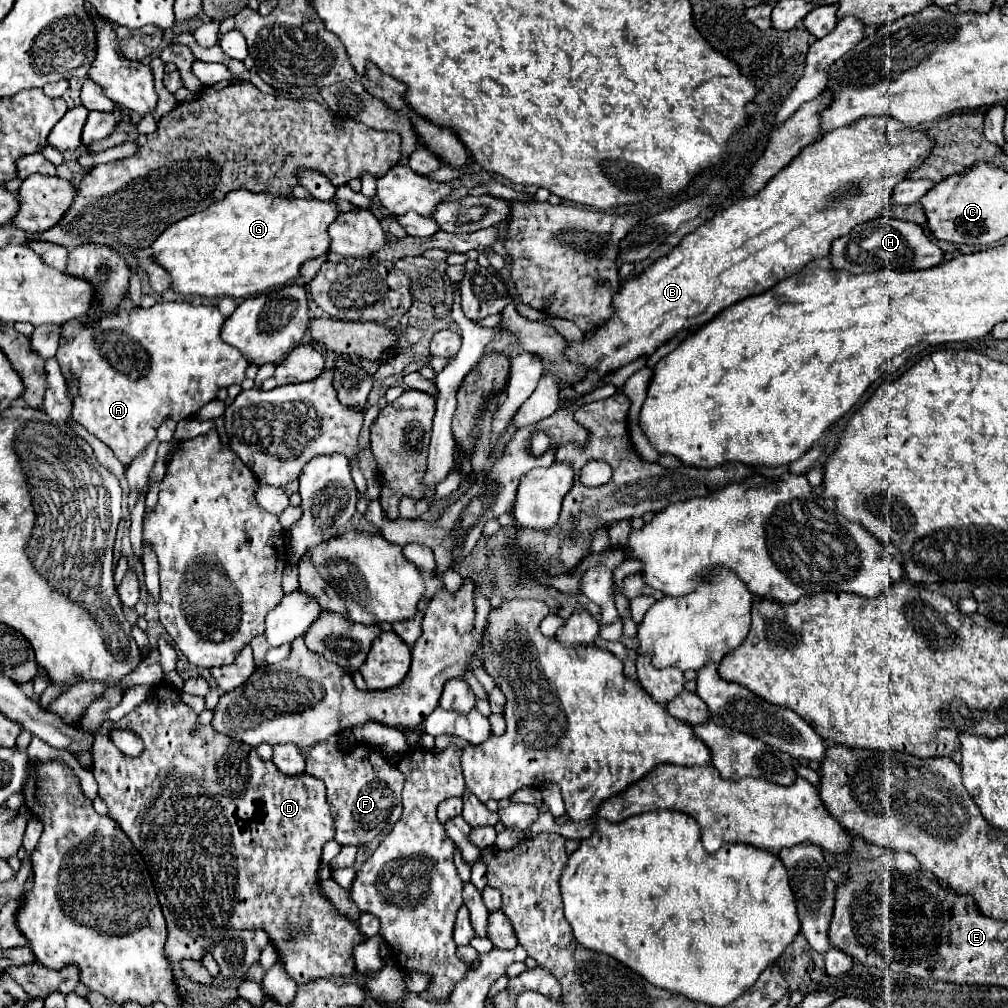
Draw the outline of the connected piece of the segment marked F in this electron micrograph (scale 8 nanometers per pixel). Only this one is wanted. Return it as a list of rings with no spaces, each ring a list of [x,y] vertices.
[[[319,742],[311,748],[307,756],[307,774],[321,778],[327,786],[327,802],[331,806],[331,816],[335,820],[335,840],[341,846],[363,846],[375,840],[377,836],[389,834],[393,824],[401,818],[401,790],[403,790],[403,772],[395,762],[387,760],[383,752],[367,742],[359,742],[359,746],[351,746],[351,750],[339,750],[339,744]]]

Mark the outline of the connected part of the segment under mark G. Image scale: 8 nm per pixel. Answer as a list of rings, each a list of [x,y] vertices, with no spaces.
[[[233,190],[231,194],[227,194],[223,200],[213,202],[207,210],[193,214],[191,218],[183,218],[183,222],[175,222],[175,226],[169,226],[153,244],[153,256],[157,260],[159,266],[163,266],[169,274],[171,274],[171,282],[173,282],[173,290],[181,292],[181,294],[197,294],[197,296],[231,296],[231,298],[247,298],[247,296],[255,296],[257,292],[265,292],[269,288],[277,288],[277,286],[285,286],[289,280],[299,276],[301,266],[307,260],[313,258],[325,258],[329,254],[329,234],[327,228],[331,226],[331,222],[341,214],[341,208],[337,202],[333,200],[317,200],[317,198],[297,198],[297,196],[281,196],[281,194],[253,194],[247,190]]]

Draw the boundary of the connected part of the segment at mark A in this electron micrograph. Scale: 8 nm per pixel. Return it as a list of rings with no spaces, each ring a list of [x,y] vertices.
[[[157,302],[151,308],[131,308],[131,310],[117,310],[115,314],[105,314],[99,320],[69,320],[61,326],[61,342],[59,342],[59,350],[57,350],[57,362],[61,366],[61,372],[65,376],[67,382],[77,382],[77,396],[73,398],[73,418],[87,428],[87,432],[91,432],[93,436],[97,436],[103,444],[107,444],[113,454],[123,462],[123,466],[129,466],[133,462],[133,458],[137,458],[155,438],[157,438],[157,428],[165,422],[165,420],[185,420],[191,414],[195,414],[201,406],[205,406],[207,402],[215,400],[217,392],[221,388],[227,388],[231,384],[241,384],[245,380],[245,368],[249,366],[245,362],[245,358],[239,354],[239,350],[235,350],[233,346],[229,346],[227,342],[221,340],[219,330],[223,326],[225,318],[221,316],[221,312],[217,310],[217,306],[191,306],[189,302]]]

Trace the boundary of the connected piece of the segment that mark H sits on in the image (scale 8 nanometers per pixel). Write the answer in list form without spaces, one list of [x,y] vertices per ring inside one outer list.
[[[879,216],[875,220],[855,226],[851,234],[837,238],[831,246],[833,266],[839,270],[847,270],[851,274],[875,272],[881,268],[891,268],[901,272],[929,270],[931,266],[939,266],[943,258],[945,258],[945,252],[925,236],[919,224],[897,220],[897,218],[885,218],[885,216]]]

